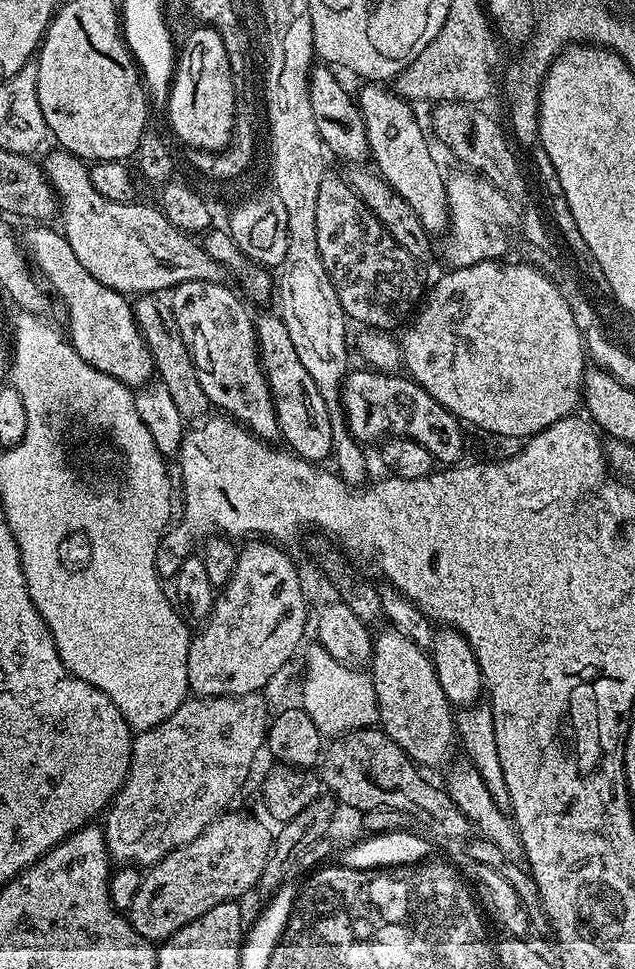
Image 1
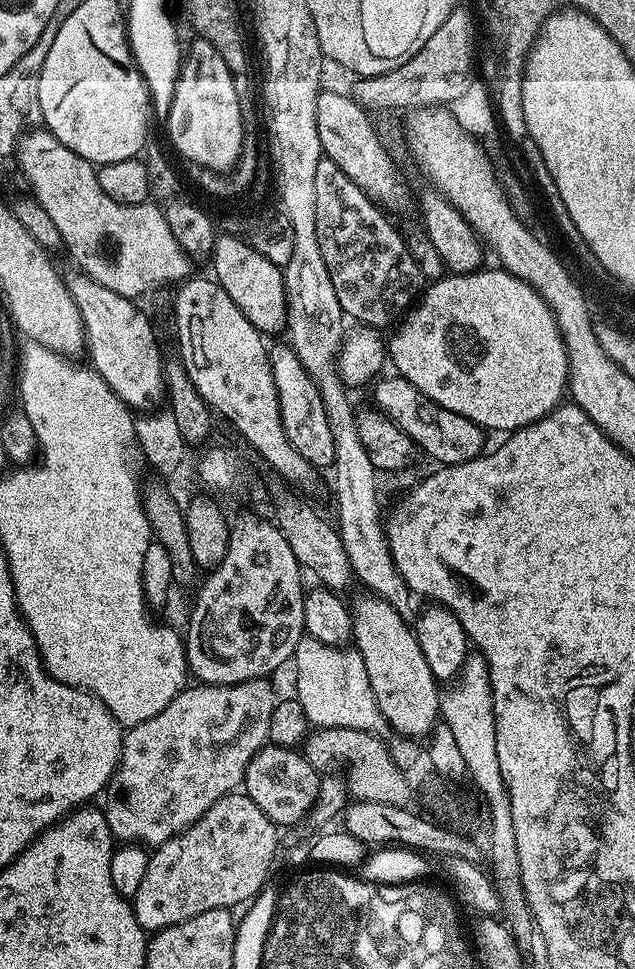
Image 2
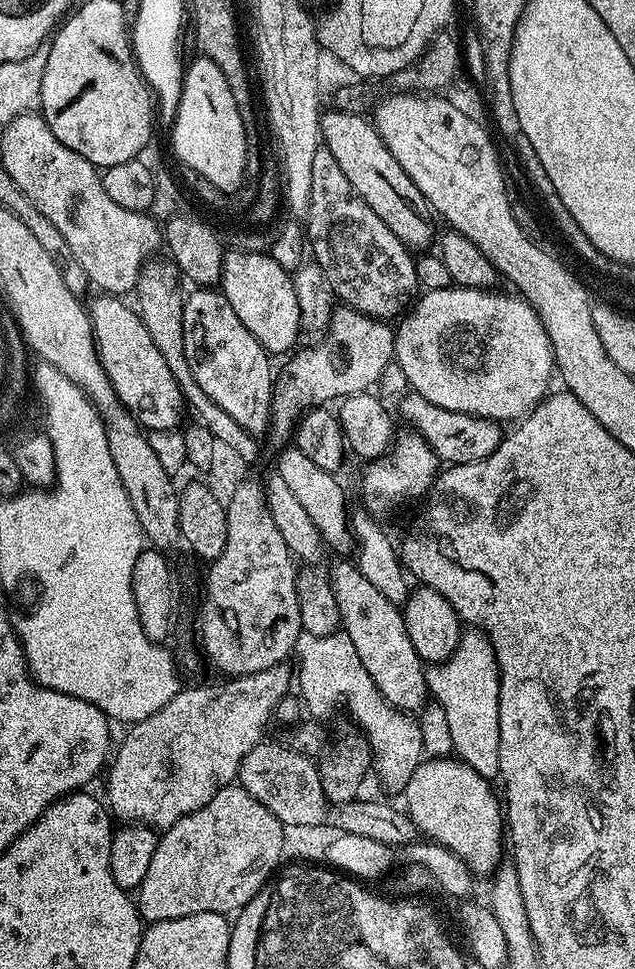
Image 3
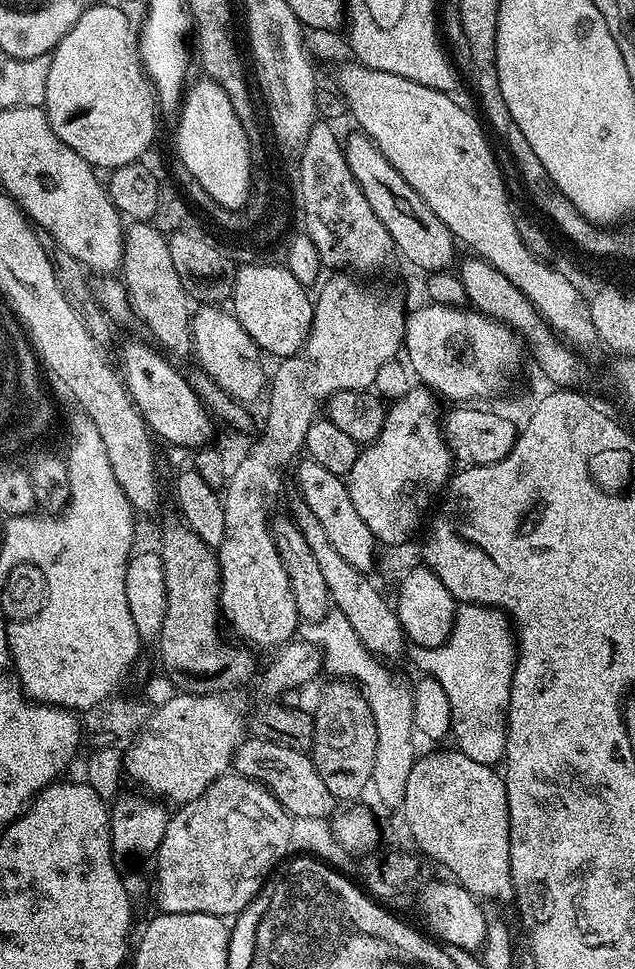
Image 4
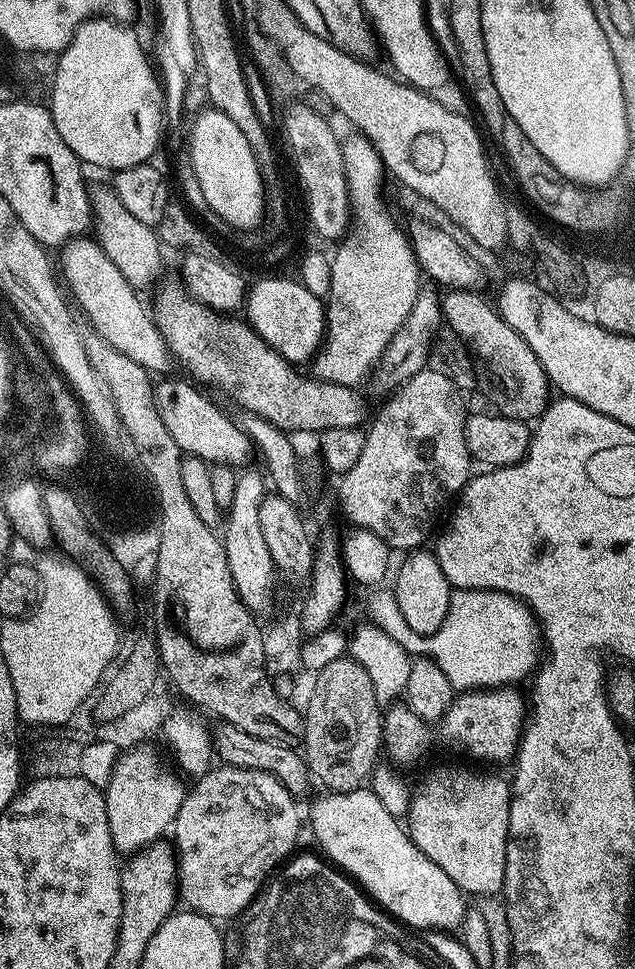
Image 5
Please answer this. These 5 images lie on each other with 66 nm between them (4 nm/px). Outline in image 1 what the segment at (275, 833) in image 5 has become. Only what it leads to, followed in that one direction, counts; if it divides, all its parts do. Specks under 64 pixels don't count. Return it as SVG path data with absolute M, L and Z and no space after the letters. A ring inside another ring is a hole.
M221 811L193 841L166 854L143 873L138 894L134 894L134 906L126 909L128 921L134 926L134 930L138 930L138 934L153 942L163 942L182 926L206 914L206 910L214 910L214 906L219 904L239 901L242 894L256 887L272 849L274 832L258 817L232 811Z

